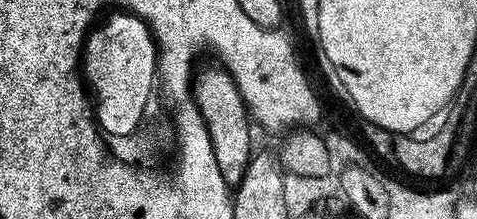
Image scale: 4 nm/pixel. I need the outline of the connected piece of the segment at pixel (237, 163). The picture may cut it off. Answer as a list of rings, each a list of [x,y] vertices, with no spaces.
[[[221,66],[206,68],[195,75],[192,80],[192,95],[198,105],[200,114],[206,123],[206,129],[212,142],[212,154],[216,158],[216,166],[224,178],[224,182],[237,186],[244,178],[246,167],[252,157],[250,150],[251,121],[248,119],[248,109],[242,101],[240,90],[229,72]]]

